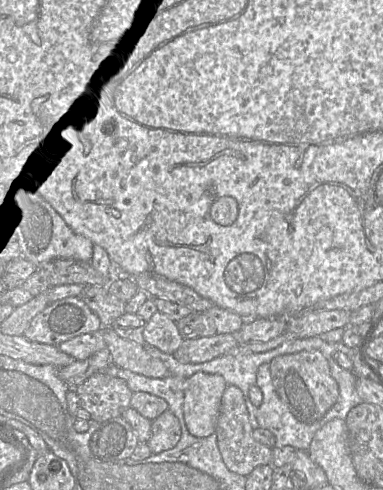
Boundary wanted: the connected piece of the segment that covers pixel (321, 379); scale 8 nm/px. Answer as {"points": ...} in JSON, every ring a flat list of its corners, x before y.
{"points":[[301,351,273,358,270,374,273,385,282,402,292,415,304,424,322,419,337,402,339,388,330,372,328,360,319,351]]}

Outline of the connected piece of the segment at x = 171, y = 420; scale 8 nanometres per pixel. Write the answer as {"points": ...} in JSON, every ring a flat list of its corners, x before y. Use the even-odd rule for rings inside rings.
{"points":[[168,409,151,423,151,436,147,444,152,454,174,448,181,438,178,418]]}

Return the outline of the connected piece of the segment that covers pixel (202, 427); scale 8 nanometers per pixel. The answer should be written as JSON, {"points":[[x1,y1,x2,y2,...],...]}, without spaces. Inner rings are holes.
{"points":[[198,372,184,382,184,419,189,433,205,438,216,432,222,396,228,386,218,374]]}

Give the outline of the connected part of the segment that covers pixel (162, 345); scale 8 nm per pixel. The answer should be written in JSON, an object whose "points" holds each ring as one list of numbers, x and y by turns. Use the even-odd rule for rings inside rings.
{"points":[[159,310,146,321,143,337,146,346,155,347,164,353,173,355,183,342,176,322]]}

